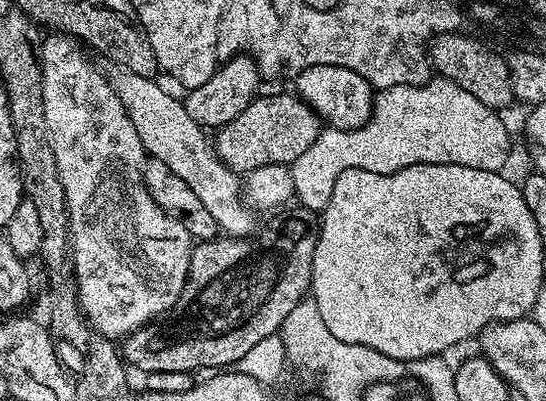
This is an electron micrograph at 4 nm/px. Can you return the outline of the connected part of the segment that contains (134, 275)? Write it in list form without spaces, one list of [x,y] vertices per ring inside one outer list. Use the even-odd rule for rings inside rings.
[[[51,32],[43,39],[43,48],[39,52],[43,83],[41,92],[45,92],[45,124],[49,124],[49,144],[53,144],[53,157],[57,160],[57,172],[61,172],[61,184],[65,188],[65,204],[69,212],[69,228],[71,229],[71,265],[75,272],[75,292],[79,296],[79,306],[87,318],[87,323],[106,338],[122,340],[128,334],[139,330],[148,322],[154,322],[174,308],[181,292],[187,283],[191,267],[193,239],[183,222],[166,214],[149,196],[149,188],[145,188],[143,179],[143,163],[145,151],[141,144],[141,136],[137,136],[137,128],[133,128],[133,120],[129,120],[129,112],[125,112],[125,104],[121,104],[119,93],[111,87],[108,75],[103,74],[87,59],[88,51],[84,49],[78,38],[70,34]]]

